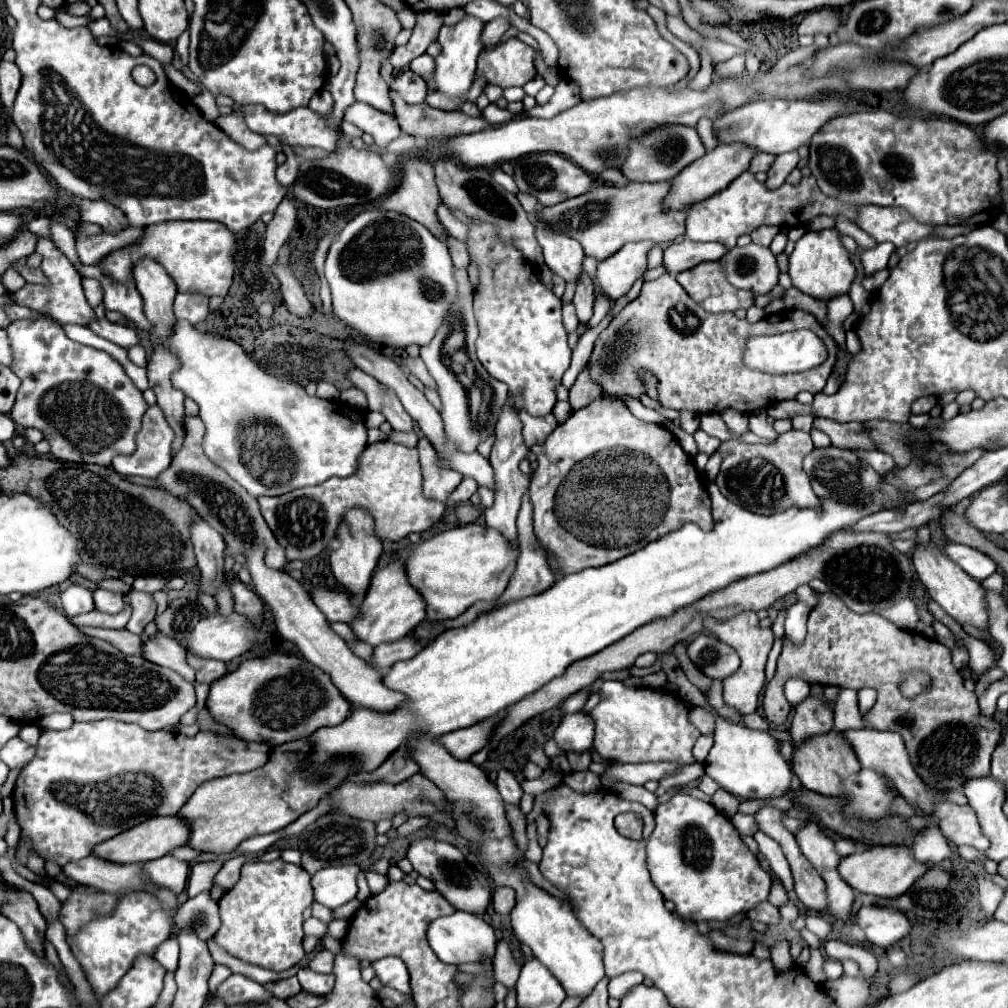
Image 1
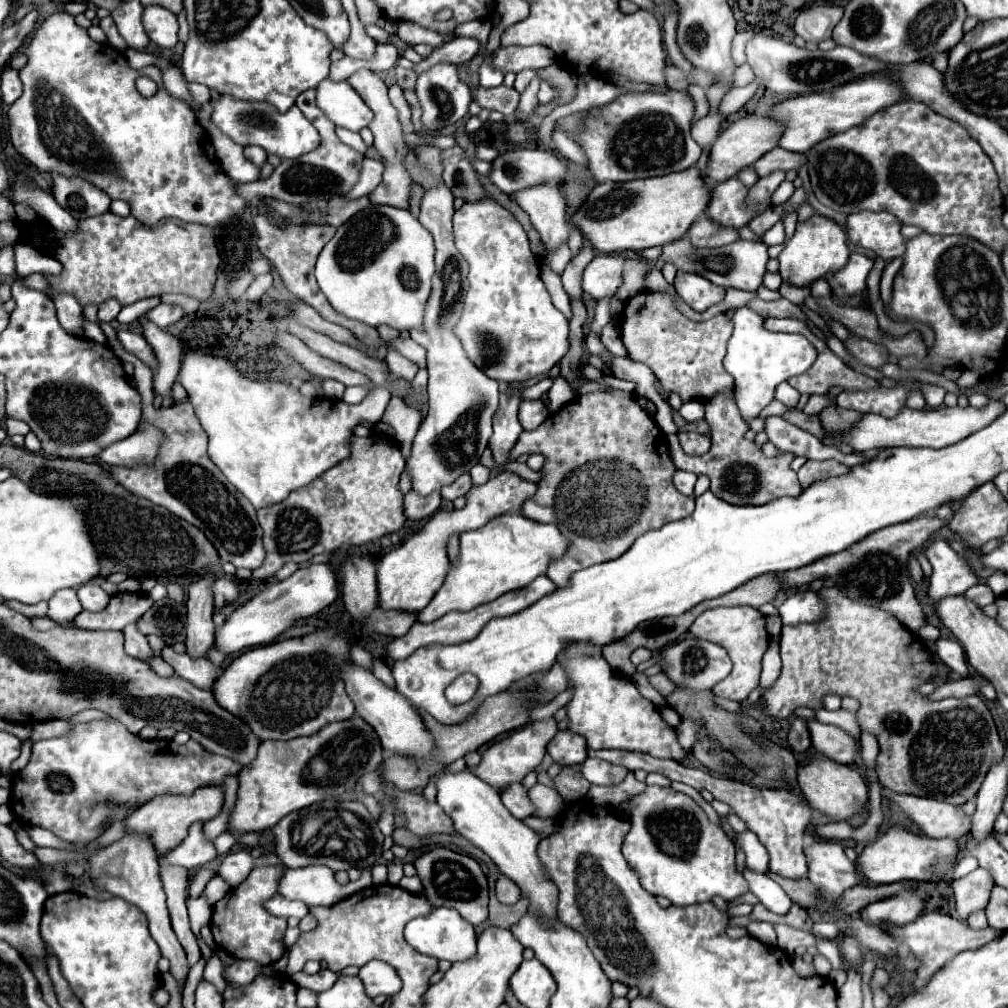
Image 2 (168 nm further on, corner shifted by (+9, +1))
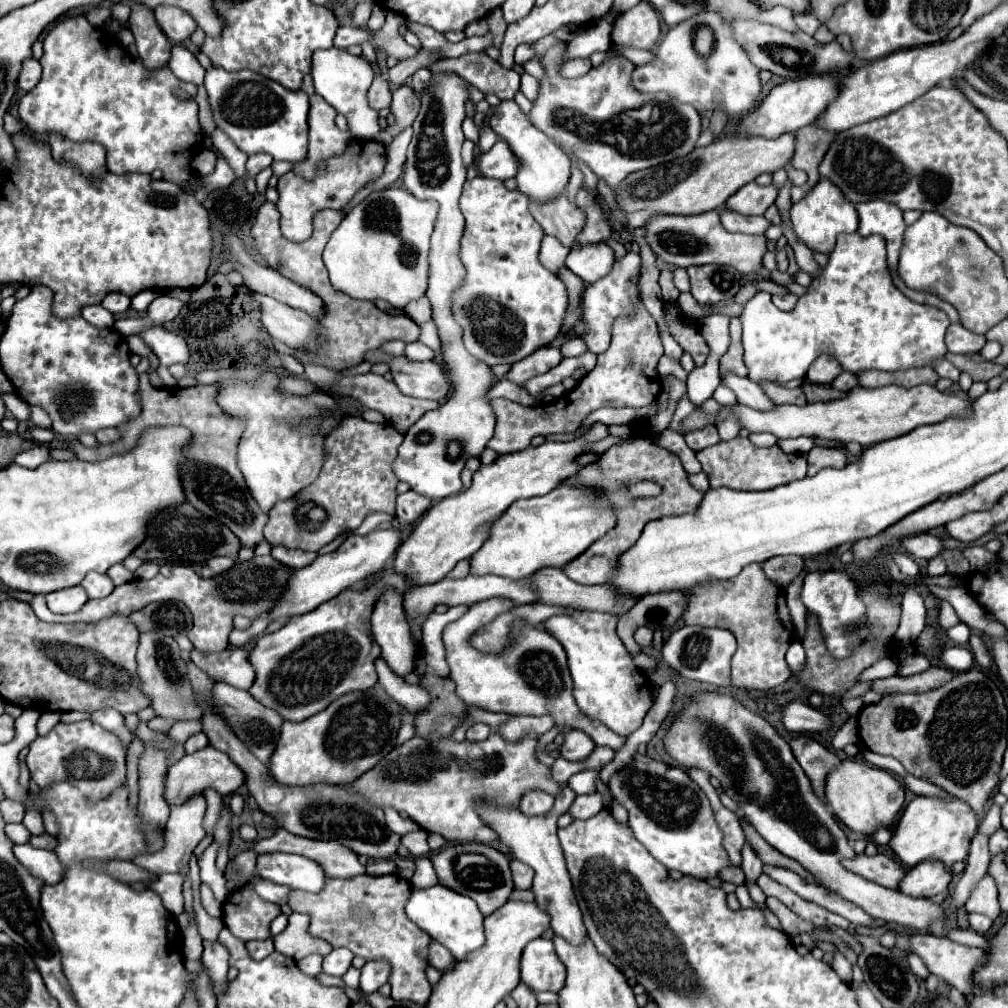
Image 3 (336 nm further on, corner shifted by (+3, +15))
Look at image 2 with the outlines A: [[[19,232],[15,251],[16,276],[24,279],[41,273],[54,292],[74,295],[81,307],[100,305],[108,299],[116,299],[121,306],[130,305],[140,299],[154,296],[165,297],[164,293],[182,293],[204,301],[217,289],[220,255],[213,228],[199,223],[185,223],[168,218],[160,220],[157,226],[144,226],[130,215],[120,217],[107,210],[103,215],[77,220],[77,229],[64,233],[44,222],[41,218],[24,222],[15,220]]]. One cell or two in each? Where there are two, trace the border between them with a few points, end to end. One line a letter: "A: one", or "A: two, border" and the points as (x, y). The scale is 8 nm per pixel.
A: two, border (17, 244), (30, 244), (52, 256), (61, 265), (61, 270), (57, 274), (43, 274)

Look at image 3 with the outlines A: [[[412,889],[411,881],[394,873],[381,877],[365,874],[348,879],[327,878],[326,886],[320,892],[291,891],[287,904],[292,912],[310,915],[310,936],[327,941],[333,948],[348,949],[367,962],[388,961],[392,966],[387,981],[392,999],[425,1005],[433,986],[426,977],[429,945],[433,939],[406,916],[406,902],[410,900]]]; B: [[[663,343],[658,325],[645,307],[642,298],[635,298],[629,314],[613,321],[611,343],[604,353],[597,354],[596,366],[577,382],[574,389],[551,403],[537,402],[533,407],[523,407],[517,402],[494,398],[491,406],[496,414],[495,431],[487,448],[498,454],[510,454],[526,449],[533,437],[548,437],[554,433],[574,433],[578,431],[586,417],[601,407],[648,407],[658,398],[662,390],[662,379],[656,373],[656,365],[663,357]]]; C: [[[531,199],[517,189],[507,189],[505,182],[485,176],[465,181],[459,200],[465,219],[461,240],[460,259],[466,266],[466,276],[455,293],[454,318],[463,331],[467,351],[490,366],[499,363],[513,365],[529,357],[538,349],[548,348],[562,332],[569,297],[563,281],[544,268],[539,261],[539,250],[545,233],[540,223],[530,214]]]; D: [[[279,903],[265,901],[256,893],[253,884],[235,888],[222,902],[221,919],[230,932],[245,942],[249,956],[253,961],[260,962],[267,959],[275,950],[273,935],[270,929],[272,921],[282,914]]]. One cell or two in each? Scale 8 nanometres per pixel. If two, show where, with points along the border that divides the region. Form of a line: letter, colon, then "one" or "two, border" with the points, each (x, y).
A: one
B: one
C: one
D: two, border (272, 938), (253, 939), (245, 942)

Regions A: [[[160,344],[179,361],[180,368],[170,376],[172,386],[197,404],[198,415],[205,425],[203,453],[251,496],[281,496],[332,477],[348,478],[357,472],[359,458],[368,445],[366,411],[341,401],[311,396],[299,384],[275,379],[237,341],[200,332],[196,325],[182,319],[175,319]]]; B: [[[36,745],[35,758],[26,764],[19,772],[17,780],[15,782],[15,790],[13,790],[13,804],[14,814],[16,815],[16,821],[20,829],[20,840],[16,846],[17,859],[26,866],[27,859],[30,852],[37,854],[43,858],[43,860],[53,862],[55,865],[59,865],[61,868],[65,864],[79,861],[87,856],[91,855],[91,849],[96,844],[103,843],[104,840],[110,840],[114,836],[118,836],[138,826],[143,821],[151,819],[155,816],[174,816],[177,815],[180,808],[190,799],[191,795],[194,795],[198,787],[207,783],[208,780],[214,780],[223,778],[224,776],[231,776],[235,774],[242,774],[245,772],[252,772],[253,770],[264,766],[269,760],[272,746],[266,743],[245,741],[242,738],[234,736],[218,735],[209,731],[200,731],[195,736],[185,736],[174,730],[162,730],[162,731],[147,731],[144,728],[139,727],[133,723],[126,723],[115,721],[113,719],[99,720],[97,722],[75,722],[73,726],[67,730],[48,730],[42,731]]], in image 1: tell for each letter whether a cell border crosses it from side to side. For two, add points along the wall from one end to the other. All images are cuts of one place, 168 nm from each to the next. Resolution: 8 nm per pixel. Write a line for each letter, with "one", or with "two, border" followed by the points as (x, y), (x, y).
A: one
B: one

